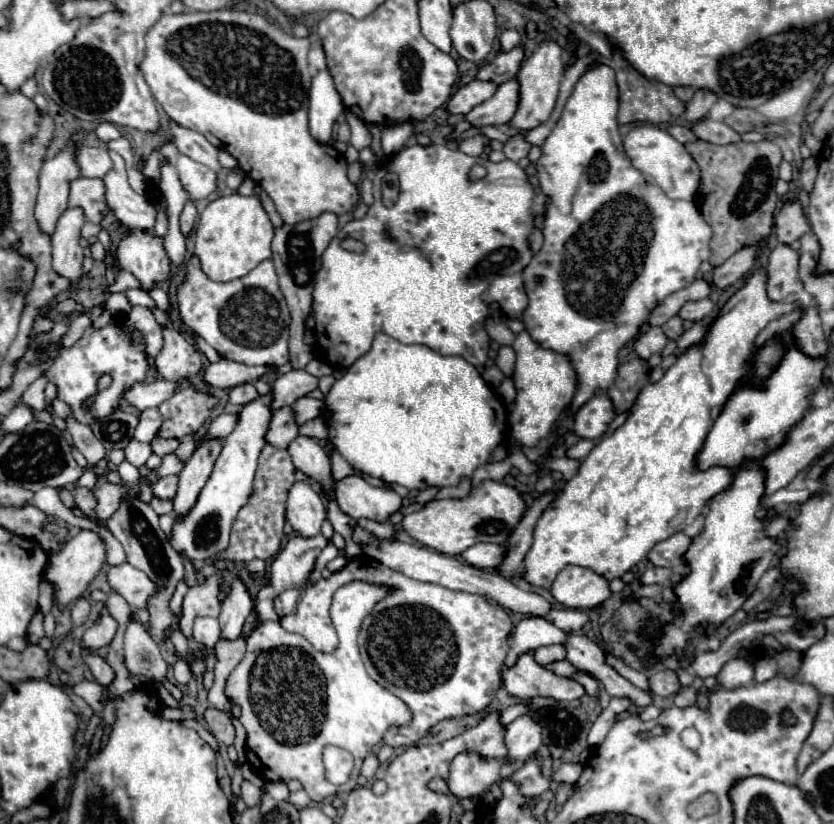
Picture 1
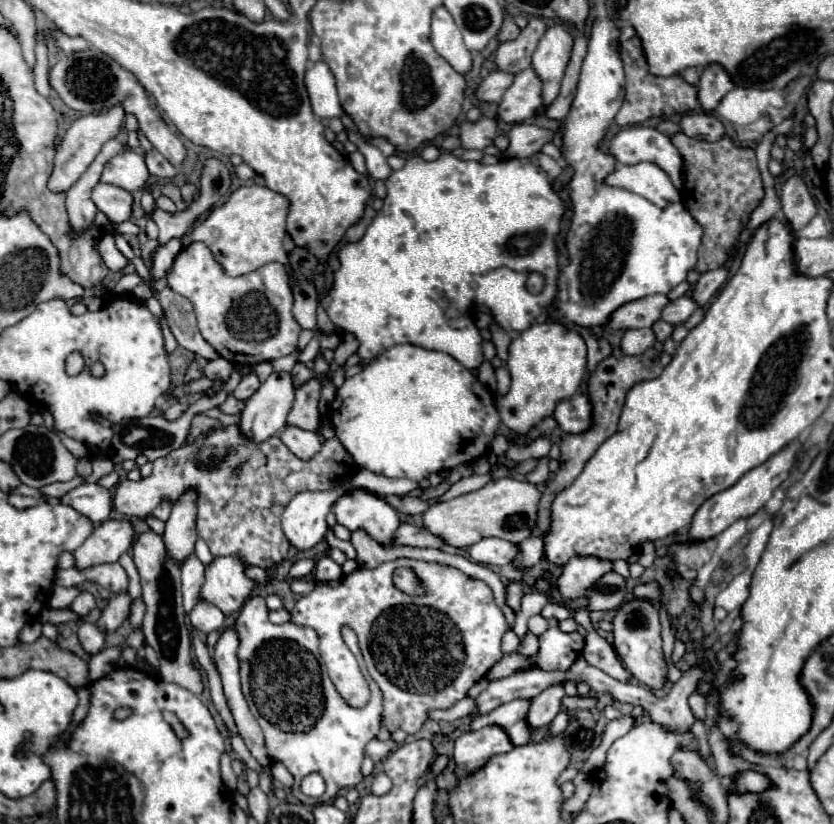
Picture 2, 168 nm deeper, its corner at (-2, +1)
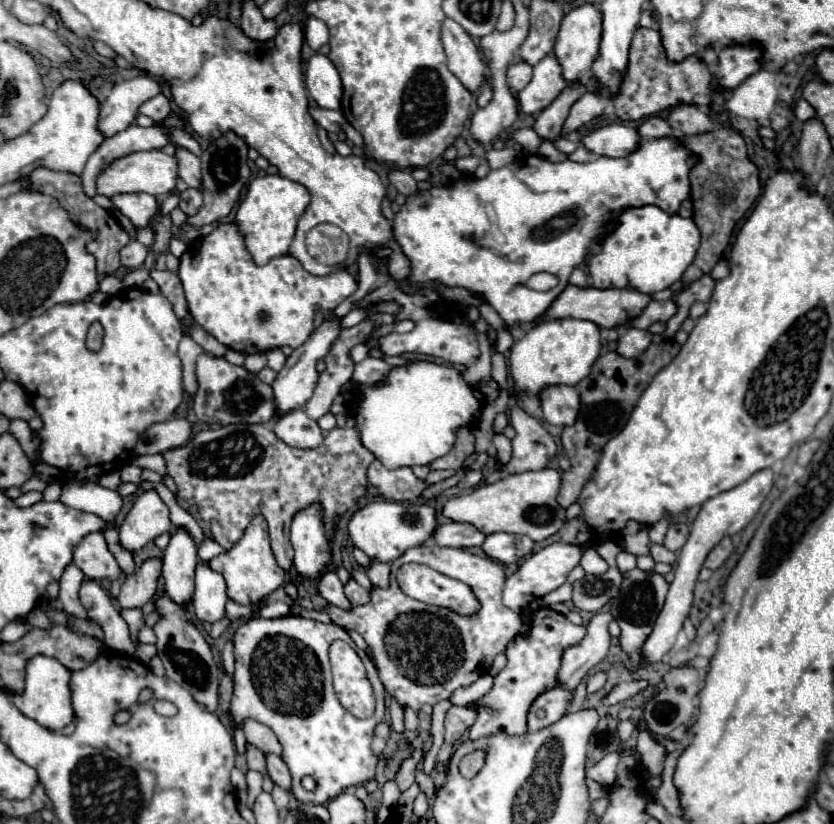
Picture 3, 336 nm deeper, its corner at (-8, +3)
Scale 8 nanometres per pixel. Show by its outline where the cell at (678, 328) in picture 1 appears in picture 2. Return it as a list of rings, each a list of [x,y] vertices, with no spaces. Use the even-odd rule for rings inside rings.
[[[657,321],[655,325],[653,325],[653,331],[655,331],[655,337],[657,337],[657,341],[665,341],[665,339],[669,339],[671,337],[671,333],[673,333],[673,325],[669,325],[667,321]]]

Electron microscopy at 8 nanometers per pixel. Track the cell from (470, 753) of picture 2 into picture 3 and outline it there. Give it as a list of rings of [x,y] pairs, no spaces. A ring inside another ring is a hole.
[[[539,607],[531,615],[529,631],[525,635],[517,635],[507,645],[507,651],[505,651],[507,665],[495,675],[491,691],[485,693],[481,699],[469,703],[479,707],[475,723],[469,729],[469,739],[493,735],[495,731],[511,731],[511,735],[523,735],[527,731],[527,713],[533,701],[541,693],[555,689],[559,685],[557,671],[561,667],[563,647],[571,647],[579,643],[583,635],[585,635],[583,625],[573,625],[565,615],[549,607]]]

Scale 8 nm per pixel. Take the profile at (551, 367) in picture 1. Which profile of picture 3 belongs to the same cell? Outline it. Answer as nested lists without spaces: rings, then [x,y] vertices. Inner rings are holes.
[[[551,319],[531,327],[511,347],[511,375],[517,391],[539,395],[547,385],[577,385],[591,371],[601,351],[599,325],[585,319]]]

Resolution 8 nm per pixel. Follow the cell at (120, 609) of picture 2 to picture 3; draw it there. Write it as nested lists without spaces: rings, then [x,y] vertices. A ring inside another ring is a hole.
[[[153,557],[141,563],[141,567],[125,579],[119,593],[119,605],[123,609],[129,607],[143,607],[147,601],[151,601],[159,589],[159,577],[161,577],[161,557]]]

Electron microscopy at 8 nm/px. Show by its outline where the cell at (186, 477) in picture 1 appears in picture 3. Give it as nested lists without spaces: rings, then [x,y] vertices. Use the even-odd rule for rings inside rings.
[[[175,529],[163,551],[163,589],[165,595],[185,609],[193,601],[193,579],[197,567],[197,547],[187,531]]]

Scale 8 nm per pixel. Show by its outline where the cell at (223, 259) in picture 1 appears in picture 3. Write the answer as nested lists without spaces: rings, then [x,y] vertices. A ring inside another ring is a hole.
[[[265,175],[265,177],[257,177],[251,181],[247,197],[237,209],[235,225],[243,233],[247,249],[257,265],[265,265],[269,259],[287,253],[295,237],[297,221],[307,209],[309,201],[311,201],[309,191],[301,183],[295,183],[287,177]]]

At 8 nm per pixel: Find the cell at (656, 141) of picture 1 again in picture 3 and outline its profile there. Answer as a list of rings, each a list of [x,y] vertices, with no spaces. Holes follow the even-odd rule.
[[[611,123],[587,133],[581,141],[587,151],[593,151],[597,155],[623,157],[635,151],[635,147],[639,145],[639,135],[635,135],[633,127]]]

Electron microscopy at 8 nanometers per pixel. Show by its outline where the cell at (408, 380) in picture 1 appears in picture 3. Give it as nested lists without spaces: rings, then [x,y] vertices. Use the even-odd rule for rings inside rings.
[[[417,361],[395,367],[385,385],[361,387],[355,403],[355,421],[363,445],[387,467],[427,465],[451,451],[457,427],[479,421],[481,403],[461,375],[445,365]]]

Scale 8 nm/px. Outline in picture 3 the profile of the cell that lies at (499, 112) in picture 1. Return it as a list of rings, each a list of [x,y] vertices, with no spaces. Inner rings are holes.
[[[555,53],[547,55],[533,67],[531,83],[517,93],[517,101],[523,113],[531,115],[545,109],[569,83],[563,79],[563,69]]]

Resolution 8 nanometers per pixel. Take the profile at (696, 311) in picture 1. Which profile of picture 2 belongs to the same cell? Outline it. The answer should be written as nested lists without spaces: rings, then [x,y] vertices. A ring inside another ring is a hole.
[[[685,295],[685,297],[679,297],[679,299],[671,301],[671,303],[663,309],[661,319],[667,321],[667,323],[671,323],[671,325],[681,325],[681,323],[685,323],[697,309],[699,309],[699,305],[697,305],[689,295]]]

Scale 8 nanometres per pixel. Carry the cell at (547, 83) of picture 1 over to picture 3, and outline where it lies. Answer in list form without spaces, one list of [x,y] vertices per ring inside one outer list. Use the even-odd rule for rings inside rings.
[[[583,3],[565,15],[559,35],[557,35],[555,55],[563,65],[563,77],[567,81],[575,81],[579,77],[591,75],[593,61],[599,55],[599,43],[601,43],[601,31],[603,31],[601,23],[603,23],[603,15],[595,3]]]

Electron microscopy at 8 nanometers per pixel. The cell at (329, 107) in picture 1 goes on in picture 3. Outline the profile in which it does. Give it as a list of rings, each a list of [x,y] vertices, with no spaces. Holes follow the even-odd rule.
[[[315,53],[305,63],[305,87],[309,95],[323,109],[339,109],[341,105],[341,77],[329,57]]]

